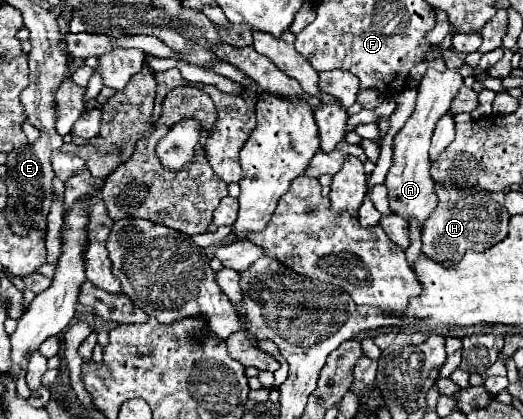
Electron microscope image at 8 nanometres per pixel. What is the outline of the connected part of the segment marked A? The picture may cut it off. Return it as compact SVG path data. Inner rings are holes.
M428 69L418 85L418 97L416 97L412 117L406 121L404 129L398 131L398 137L394 137L392 167L384 181L384 185L388 187L390 209L392 209L392 213L400 215L406 221L410 221L414 217L420 227L426 223L426 219L430 217L430 213L434 213L434 209L438 205L438 197L434 193L434 181L430 179L430 171L428 171L430 169L430 159L428 159L430 137L436 127L436 121L444 113L448 113L452 99L456 97L456 93L462 85L464 85L464 79L458 69L446 69L446 71Z

